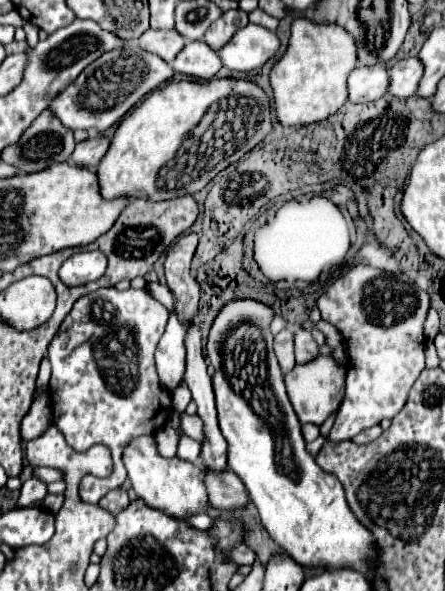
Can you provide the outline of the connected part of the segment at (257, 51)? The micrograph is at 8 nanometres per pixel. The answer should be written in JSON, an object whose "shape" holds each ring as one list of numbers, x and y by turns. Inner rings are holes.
{"shape":[[249,22,219,50,219,56,229,70,247,72,271,60,279,52,279,46,281,42,275,32]]}

